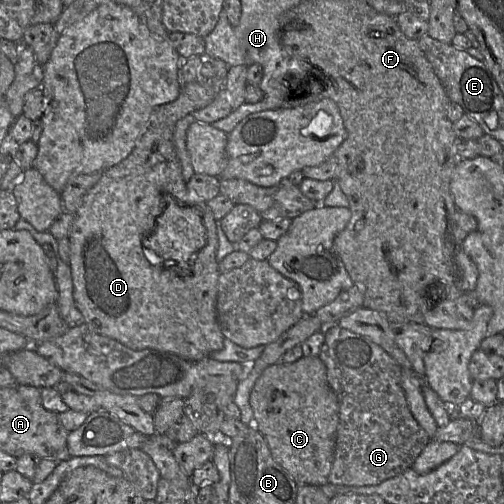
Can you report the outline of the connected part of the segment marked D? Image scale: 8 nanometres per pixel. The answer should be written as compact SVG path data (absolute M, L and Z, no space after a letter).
M198 80L193 83L182 83L178 98L170 103L157 107L151 114L147 131L137 141L132 152L120 163L101 173L98 182L87 192L77 212L73 215L73 224L68 236L69 267L73 280L73 298L76 307L83 315L84 323L95 333L112 338L132 350L153 349L168 352L187 361L199 361L223 348L224 336L217 321L216 299L218 279L222 273L216 257L218 248L218 222L207 201L192 193L184 181L181 164L175 149L173 132L175 124L184 116L208 106L224 87L225 80Z

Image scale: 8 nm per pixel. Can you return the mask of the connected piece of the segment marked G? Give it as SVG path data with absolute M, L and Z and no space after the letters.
M337 324L326 325L324 343L318 358L325 364L327 381L339 401L335 454L329 483L344 486L370 486L393 478L409 468L431 441L414 418L401 386L401 367L382 347Z

